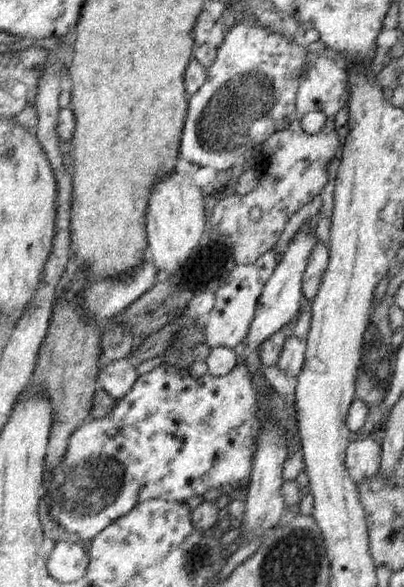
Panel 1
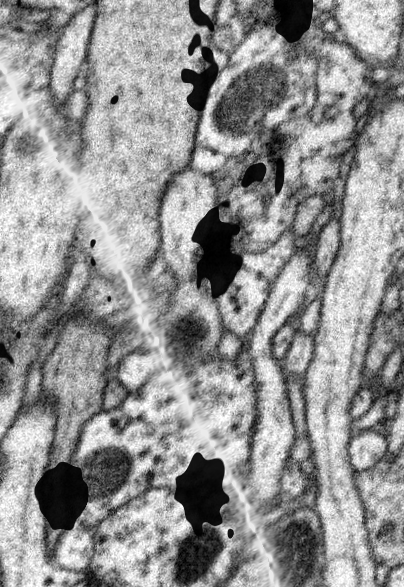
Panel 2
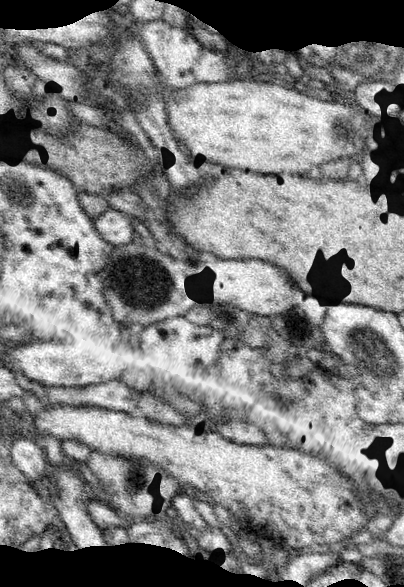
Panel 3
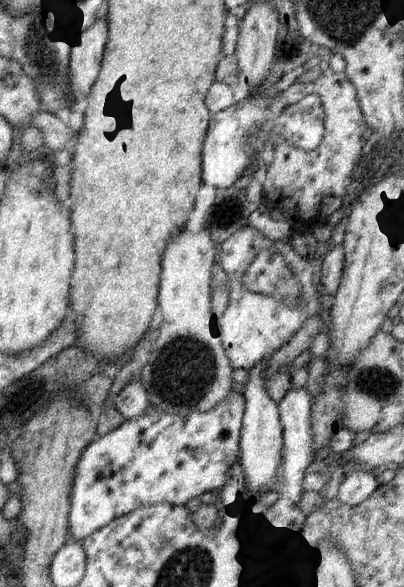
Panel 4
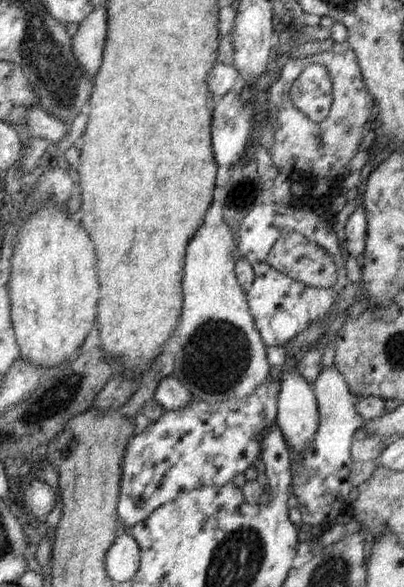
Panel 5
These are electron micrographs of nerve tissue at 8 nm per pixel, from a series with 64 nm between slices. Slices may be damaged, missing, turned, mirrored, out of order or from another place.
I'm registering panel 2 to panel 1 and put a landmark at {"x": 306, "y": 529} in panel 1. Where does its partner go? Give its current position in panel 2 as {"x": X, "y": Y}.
{"x": 305, "y": 519}

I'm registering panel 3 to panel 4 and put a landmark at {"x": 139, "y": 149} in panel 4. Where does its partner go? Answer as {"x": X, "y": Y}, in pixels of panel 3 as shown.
{"x": 362, "y": 241}

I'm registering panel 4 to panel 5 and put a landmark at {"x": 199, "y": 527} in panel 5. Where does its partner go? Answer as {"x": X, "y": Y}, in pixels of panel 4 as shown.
{"x": 149, "y": 542}

